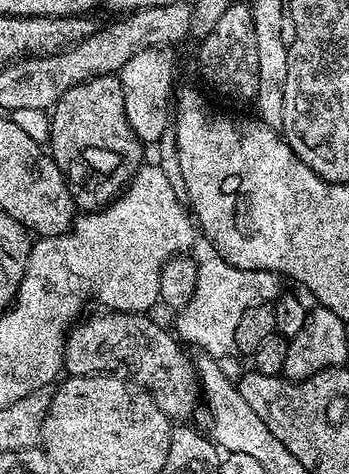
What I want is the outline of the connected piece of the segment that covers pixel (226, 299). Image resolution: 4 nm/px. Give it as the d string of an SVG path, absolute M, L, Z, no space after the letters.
M209 253L205 260L202 258L197 264L195 293L191 293L187 305L183 305L176 312L176 334L190 348L198 347L198 352L207 355L222 357L228 351L232 352L235 348L235 329L239 326L239 317L243 317L243 313L247 313L247 309L257 303L276 299L279 294L277 282L279 279L274 272L235 269L235 265L223 261L216 253Z

